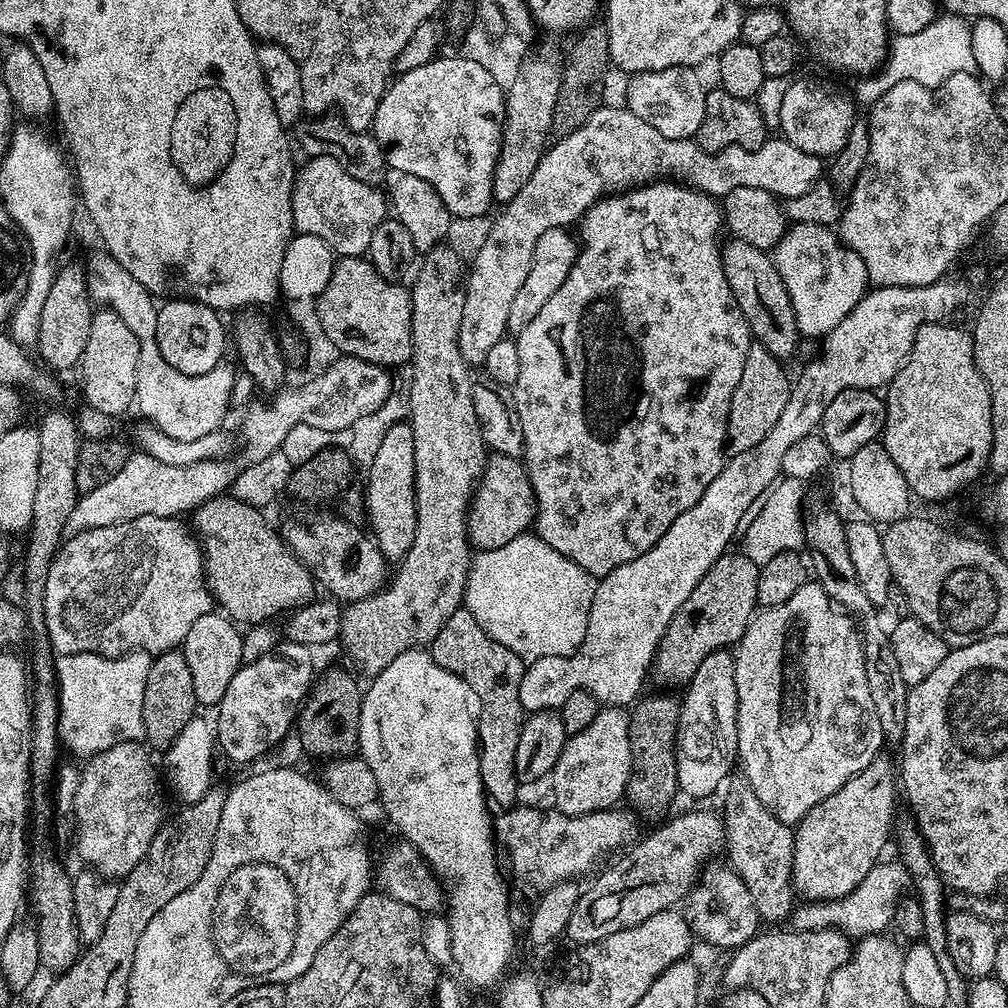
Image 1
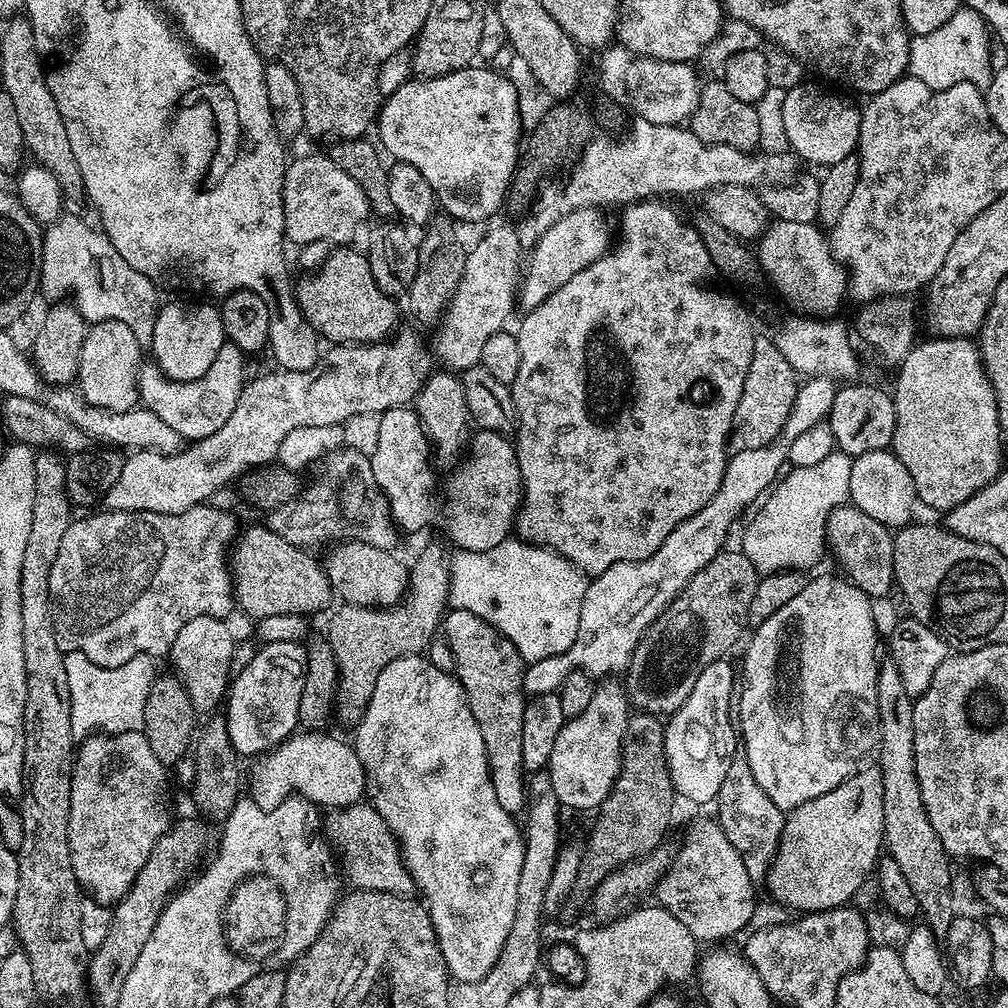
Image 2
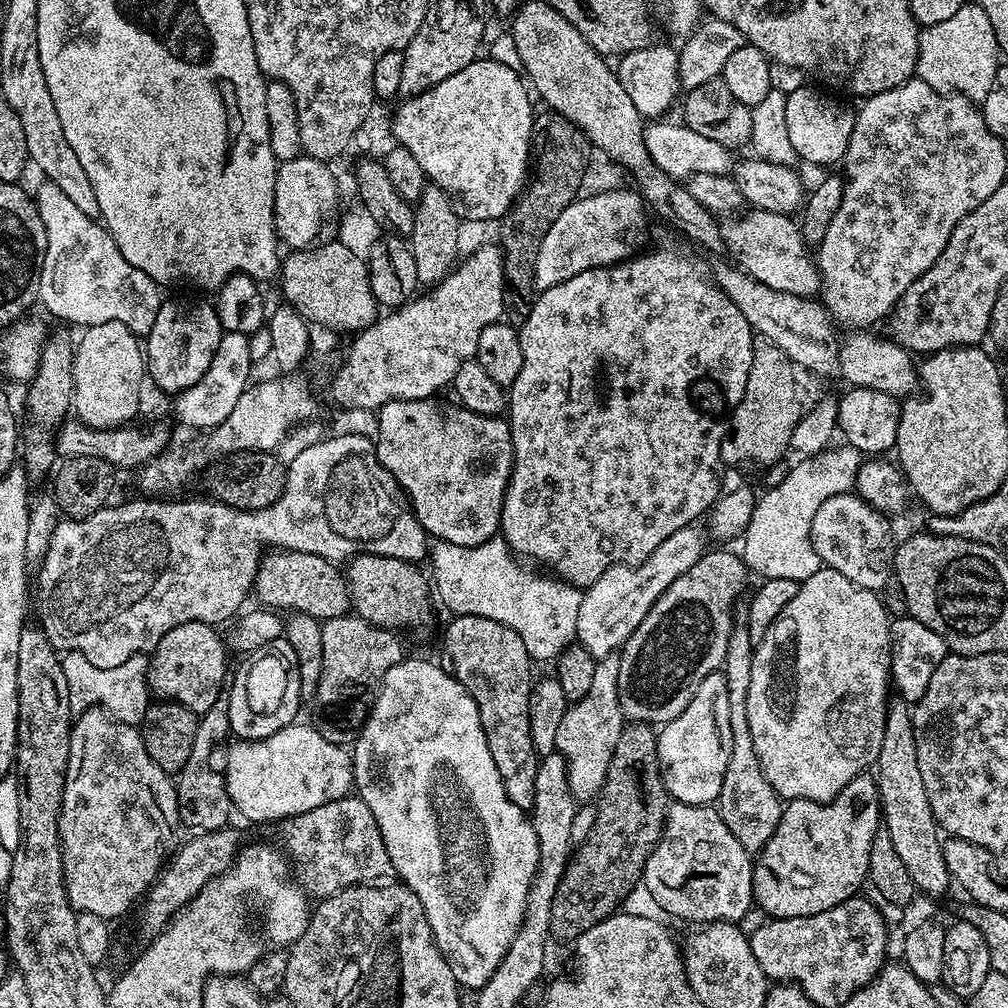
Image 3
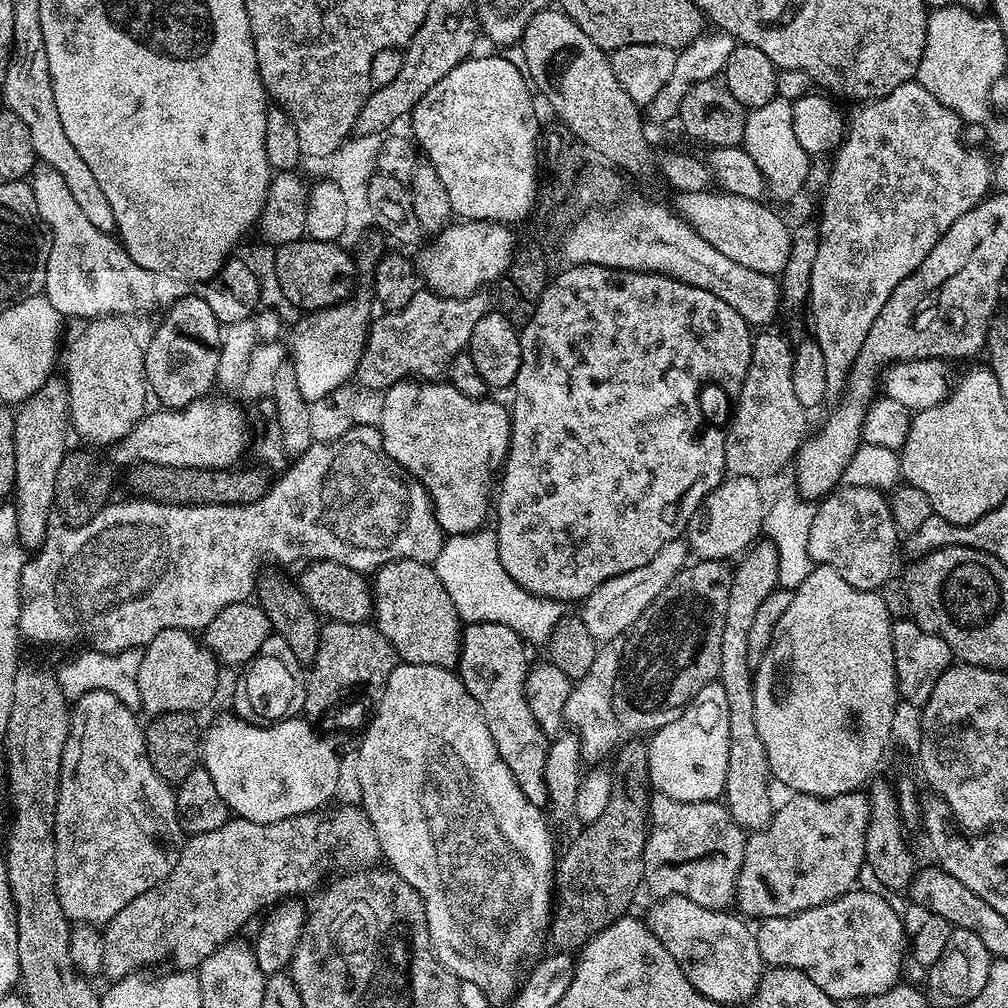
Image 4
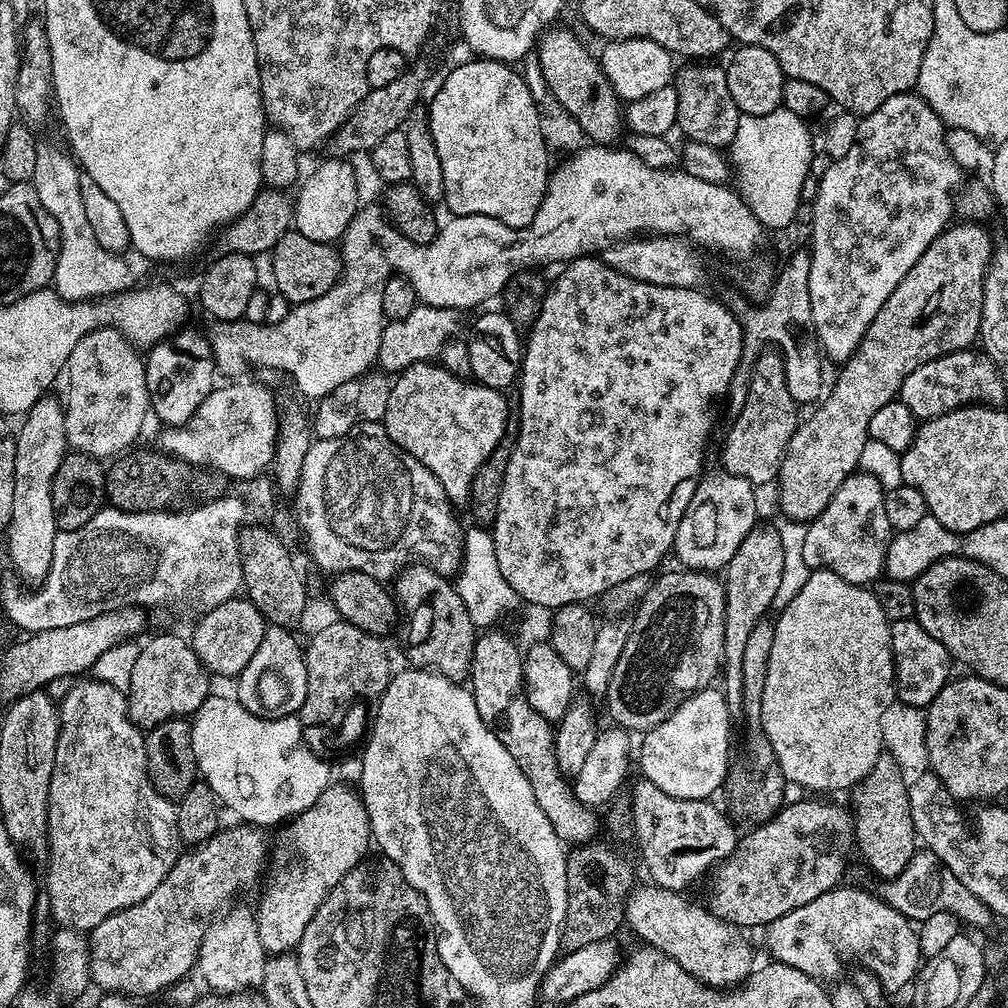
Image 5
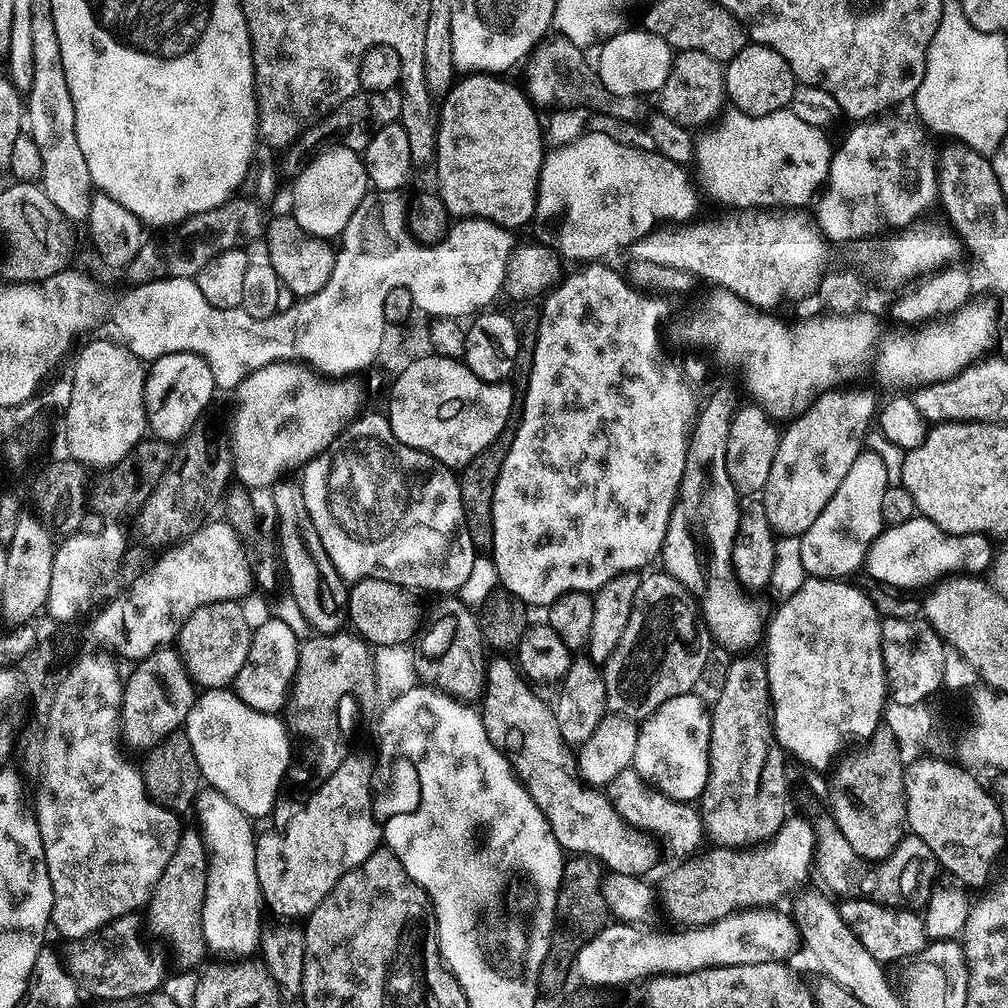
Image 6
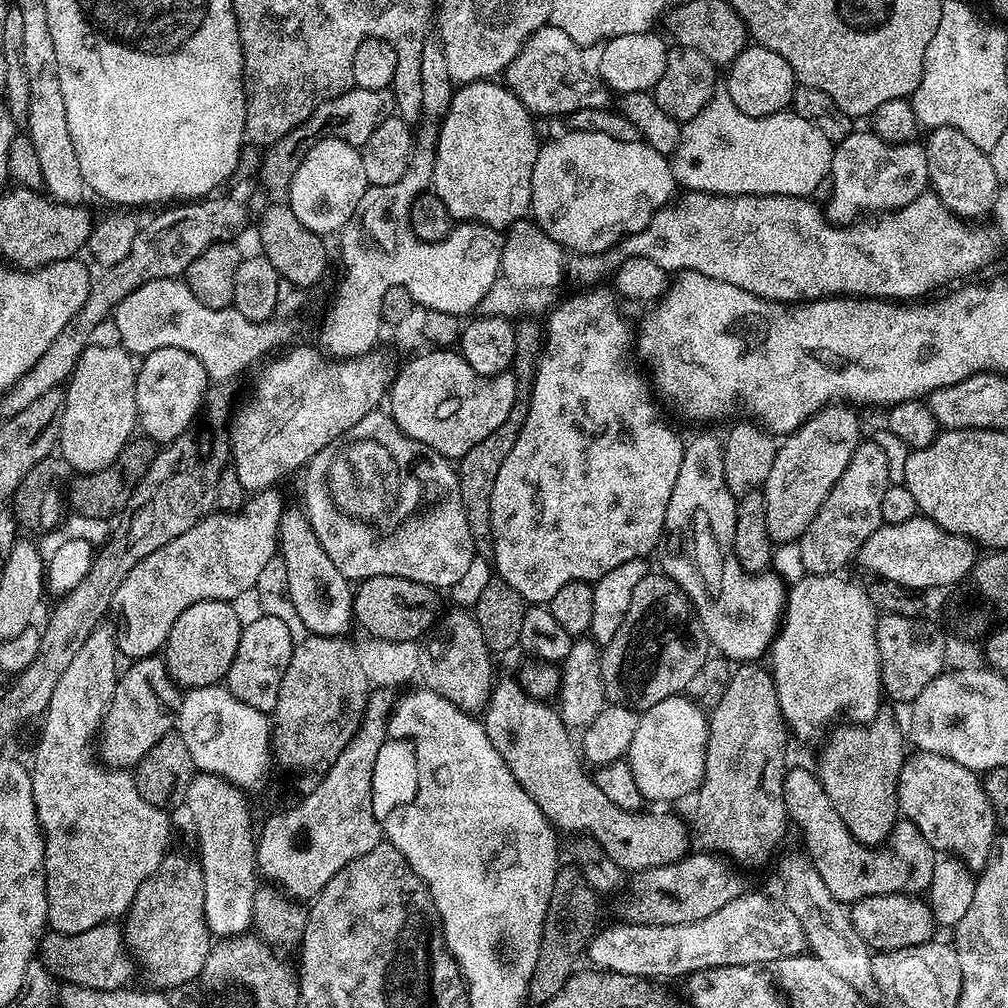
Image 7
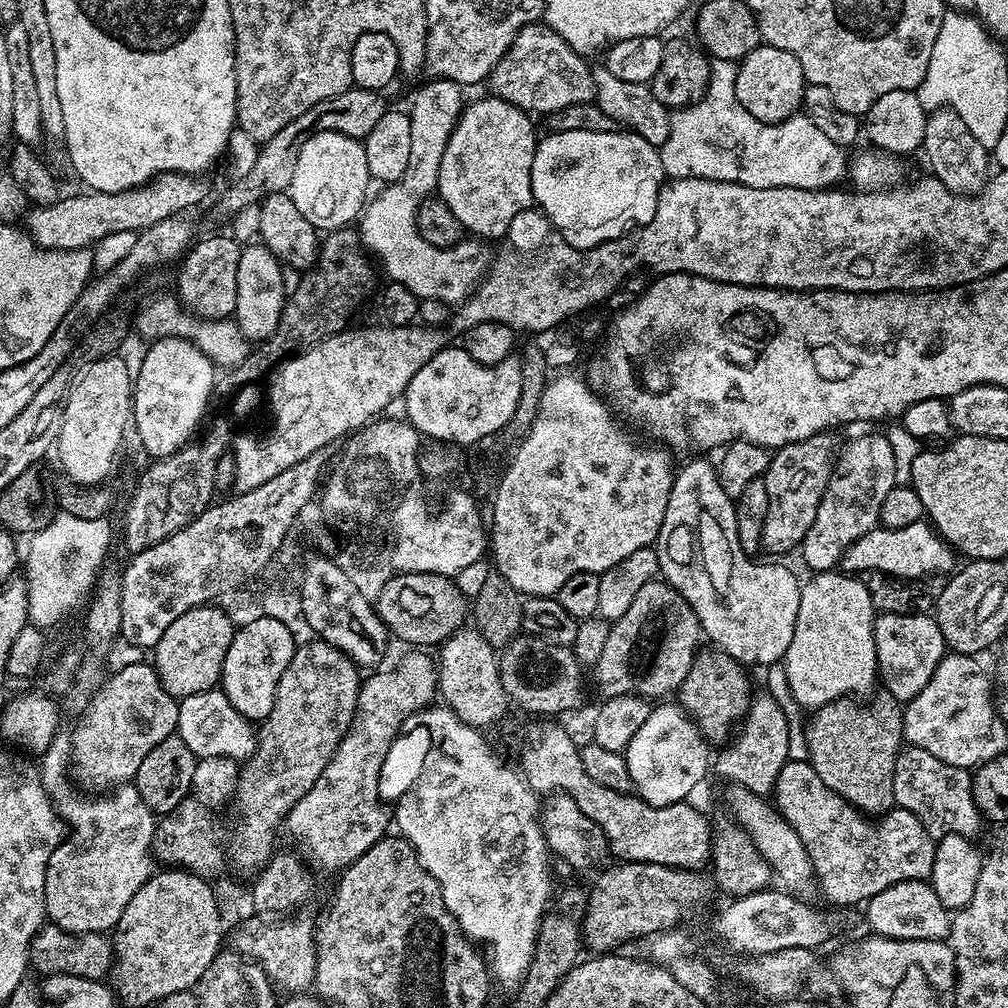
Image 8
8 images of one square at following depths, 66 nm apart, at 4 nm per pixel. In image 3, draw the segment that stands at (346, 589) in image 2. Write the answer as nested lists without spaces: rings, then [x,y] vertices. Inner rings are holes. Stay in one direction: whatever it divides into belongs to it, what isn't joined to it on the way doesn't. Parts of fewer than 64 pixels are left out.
[[[363,554],[353,556],[346,564],[346,579],[355,615],[380,628],[401,630],[400,628],[408,627],[420,632],[423,628],[430,627],[433,600],[430,595],[430,580],[416,568],[419,567],[410,560]]]

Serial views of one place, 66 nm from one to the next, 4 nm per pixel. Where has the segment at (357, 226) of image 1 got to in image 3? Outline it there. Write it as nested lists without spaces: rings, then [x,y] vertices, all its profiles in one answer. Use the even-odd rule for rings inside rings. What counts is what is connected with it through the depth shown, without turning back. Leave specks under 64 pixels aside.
[[[298,155],[292,161],[281,163],[276,170],[274,190],[274,226],[277,237],[288,250],[299,250],[317,243],[316,235],[328,220],[342,197],[337,184],[337,173],[331,172],[325,161],[313,156]],[[285,244],[285,245],[284,245]]]

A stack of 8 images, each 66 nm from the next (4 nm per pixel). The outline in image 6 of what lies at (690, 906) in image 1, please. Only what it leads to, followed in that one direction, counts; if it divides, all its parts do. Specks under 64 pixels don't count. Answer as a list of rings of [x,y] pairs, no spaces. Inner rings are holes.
[[[633,767],[622,770],[620,774],[606,785],[606,795],[611,800],[612,807],[615,808],[616,813],[621,818],[629,821],[635,828],[639,828],[641,832],[649,837],[657,836],[674,855],[680,856],[678,858],[688,858],[701,851],[702,845],[700,843],[706,840],[706,829],[704,817],[695,803],[686,800],[675,800],[666,794],[662,794],[657,788],[647,784]]]

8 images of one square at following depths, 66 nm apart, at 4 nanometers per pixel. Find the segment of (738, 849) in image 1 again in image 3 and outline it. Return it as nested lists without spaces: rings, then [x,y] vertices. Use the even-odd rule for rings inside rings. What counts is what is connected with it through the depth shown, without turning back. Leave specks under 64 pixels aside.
[[[733,627],[722,669],[726,678],[726,699],[730,702],[730,762],[726,762],[726,778],[722,778],[720,796],[714,801],[722,822],[726,822],[730,834],[742,842],[749,854],[759,853],[766,842],[770,842],[782,811],[782,798],[774,786],[766,782],[766,774],[762,774],[758,753],[754,751],[754,738],[750,738],[750,722],[746,722],[746,694],[750,694],[753,651],[754,645],[747,627]]]

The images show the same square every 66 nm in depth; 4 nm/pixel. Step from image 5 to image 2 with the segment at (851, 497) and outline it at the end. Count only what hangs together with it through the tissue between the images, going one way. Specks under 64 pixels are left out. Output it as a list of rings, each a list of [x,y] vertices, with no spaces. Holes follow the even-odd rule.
[[[851,503],[842,504],[832,511],[827,520],[823,521],[823,525],[827,547],[831,555],[833,552],[837,562],[844,567],[843,575],[870,598],[877,598],[876,596],[884,598],[892,584],[896,582],[893,533],[890,529],[874,521]]]

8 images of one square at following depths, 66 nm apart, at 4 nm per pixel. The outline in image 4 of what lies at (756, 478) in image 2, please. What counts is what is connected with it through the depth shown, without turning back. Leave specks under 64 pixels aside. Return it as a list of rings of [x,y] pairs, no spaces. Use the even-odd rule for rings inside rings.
[[[683,539],[674,542],[666,542],[646,566],[638,566],[638,570],[630,570],[621,576],[610,578],[602,582],[582,602],[582,619],[586,630],[590,630],[593,640],[603,642],[605,640],[621,639],[638,622],[638,618],[666,590],[666,586],[682,571],[690,560],[690,549]]]

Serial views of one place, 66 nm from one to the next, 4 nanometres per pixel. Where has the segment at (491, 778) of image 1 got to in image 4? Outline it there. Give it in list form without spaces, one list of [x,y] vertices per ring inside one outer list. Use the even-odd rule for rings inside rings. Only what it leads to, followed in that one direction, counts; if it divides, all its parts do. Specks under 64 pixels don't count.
[[[498,622],[464,624],[460,634],[458,675],[466,690],[470,690],[474,702],[478,702],[482,718],[486,718],[486,730],[490,730],[490,738],[494,738],[494,746],[498,746],[502,762],[510,766],[510,774],[514,774],[518,790],[526,794],[535,808],[543,809],[548,803],[543,778],[548,749],[544,732],[534,714],[530,714],[524,693],[530,667],[527,650],[525,641],[510,630],[510,626],[502,626]]]

